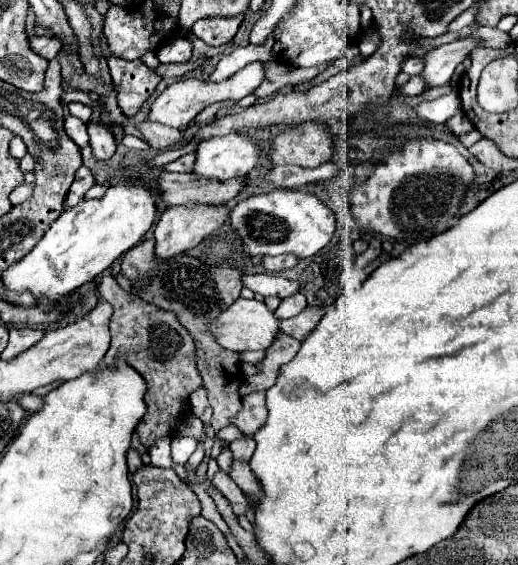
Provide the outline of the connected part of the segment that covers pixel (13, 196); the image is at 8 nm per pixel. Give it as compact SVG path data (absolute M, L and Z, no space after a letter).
M20 184L10 192L8 198L10 198L12 204L20 204L20 202L24 202L24 198L28 198L28 194L32 194L32 186L30 184Z

